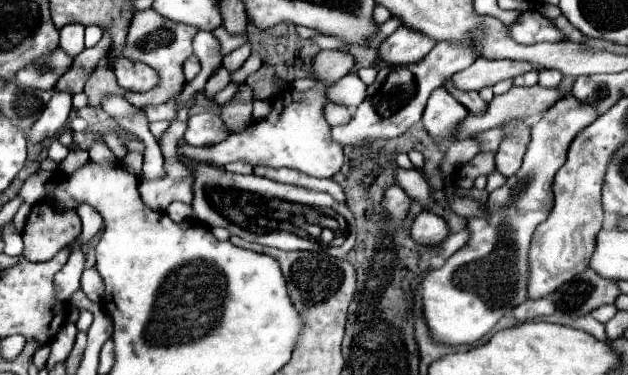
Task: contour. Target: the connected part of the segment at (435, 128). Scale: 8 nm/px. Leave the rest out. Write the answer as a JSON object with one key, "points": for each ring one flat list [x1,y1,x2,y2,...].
{"points":[[444,87,436,89,422,115,424,129,434,139,454,141,458,133,458,125,468,117,468,109,462,107]]}

